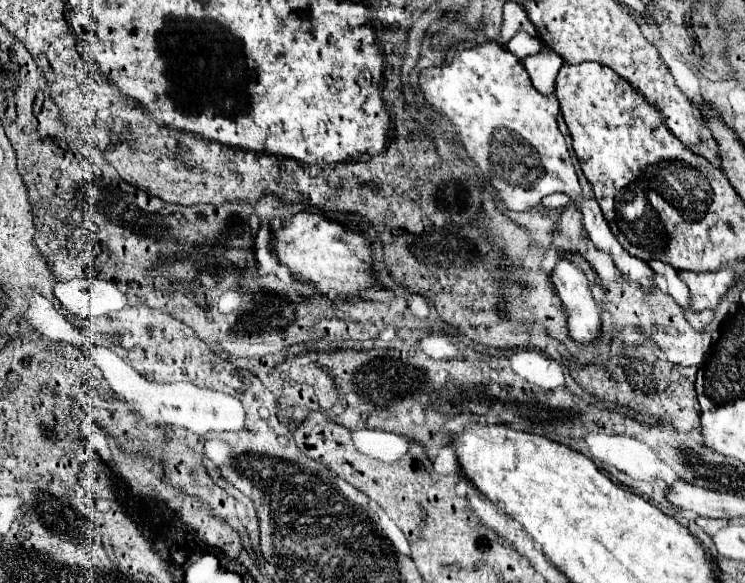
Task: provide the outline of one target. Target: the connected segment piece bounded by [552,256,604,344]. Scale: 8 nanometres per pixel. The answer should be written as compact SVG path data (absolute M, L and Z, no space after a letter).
M560 256L552 270L552 284L568 310L570 336L580 344L590 344L598 334L604 310L602 302L592 298L586 272Z

